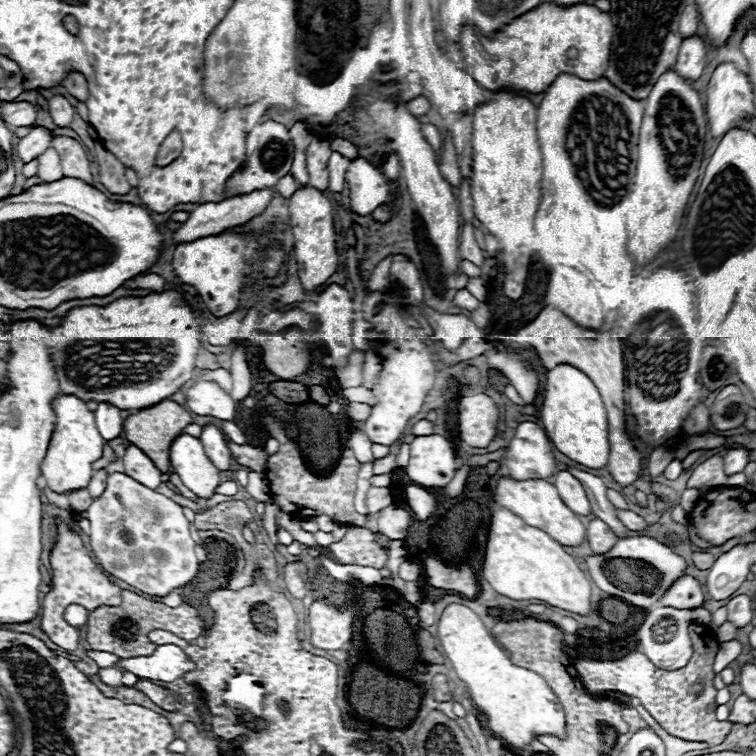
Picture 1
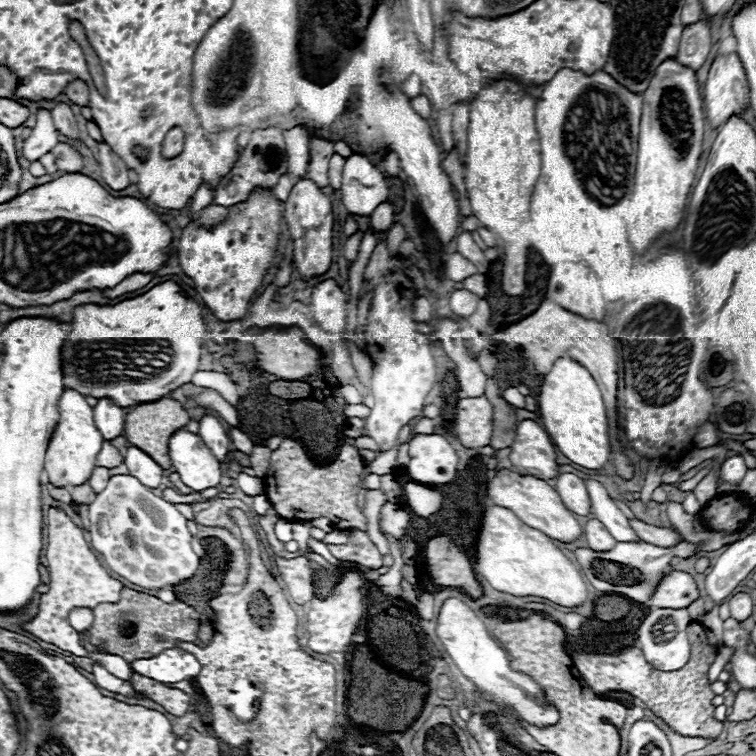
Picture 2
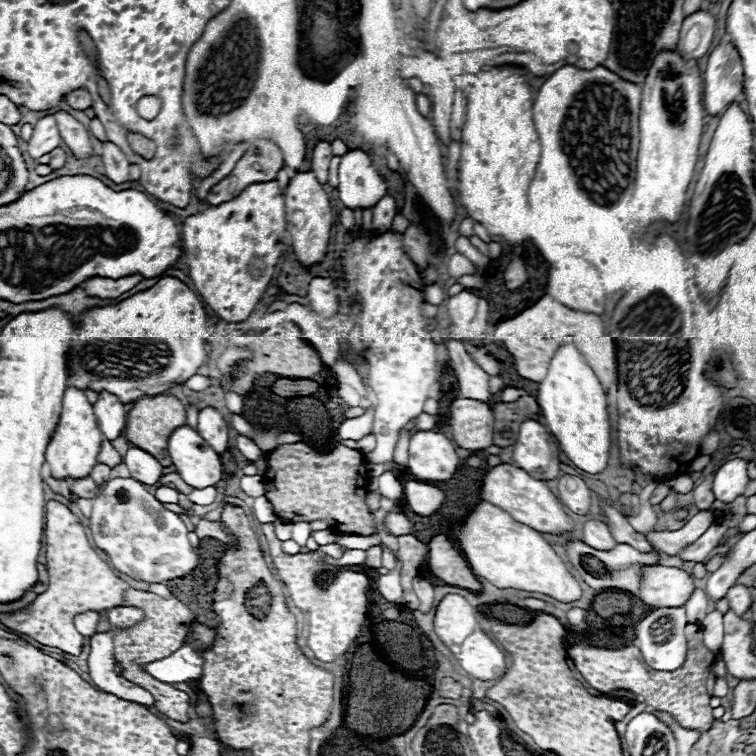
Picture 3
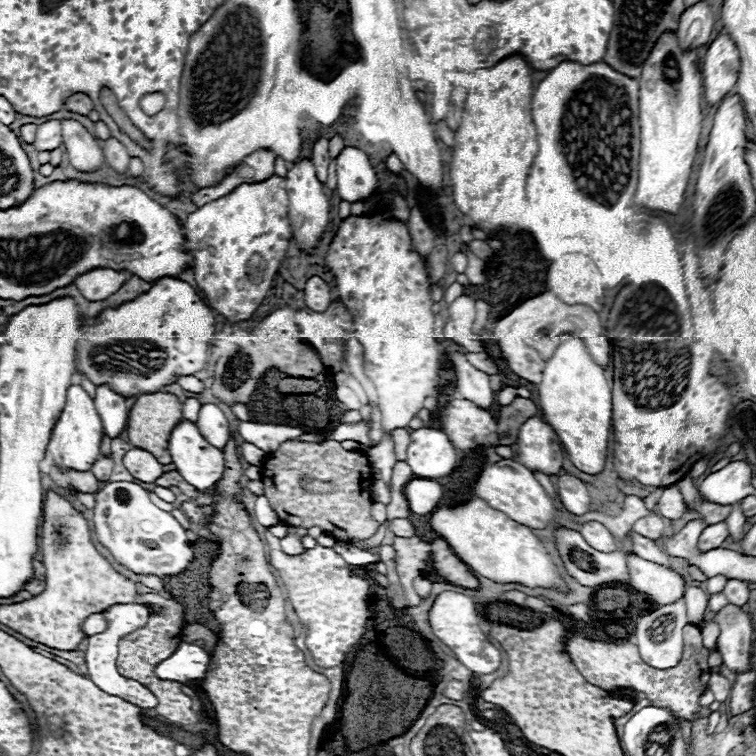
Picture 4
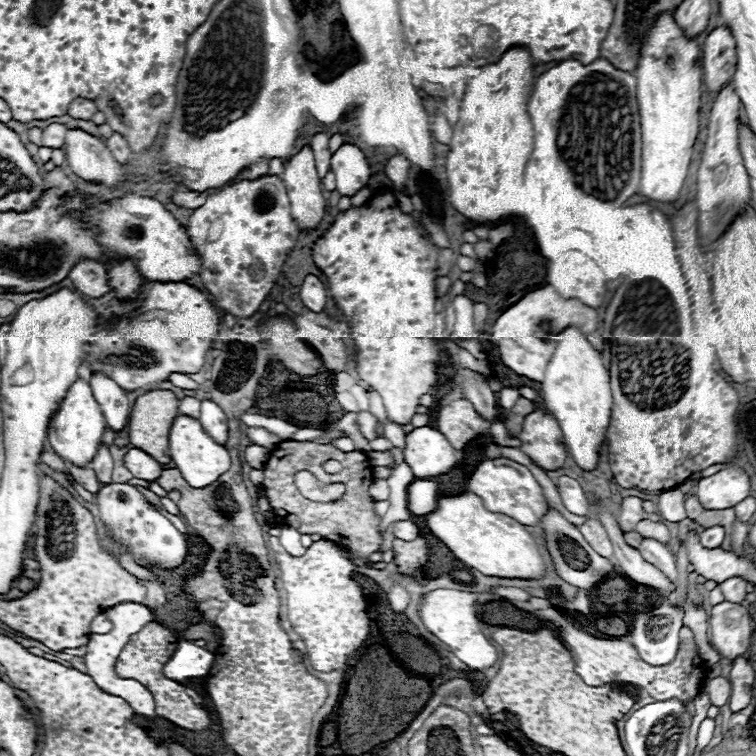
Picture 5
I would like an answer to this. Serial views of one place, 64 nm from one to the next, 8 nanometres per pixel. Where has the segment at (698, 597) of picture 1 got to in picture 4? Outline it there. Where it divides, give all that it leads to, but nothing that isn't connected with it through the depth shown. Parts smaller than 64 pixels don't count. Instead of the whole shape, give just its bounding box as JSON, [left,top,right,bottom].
[630,554,686,606]

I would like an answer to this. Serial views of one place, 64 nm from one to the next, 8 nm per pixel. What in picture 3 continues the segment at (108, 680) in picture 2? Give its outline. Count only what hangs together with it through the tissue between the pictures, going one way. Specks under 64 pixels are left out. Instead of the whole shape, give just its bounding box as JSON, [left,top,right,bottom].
[88,634,154,706]

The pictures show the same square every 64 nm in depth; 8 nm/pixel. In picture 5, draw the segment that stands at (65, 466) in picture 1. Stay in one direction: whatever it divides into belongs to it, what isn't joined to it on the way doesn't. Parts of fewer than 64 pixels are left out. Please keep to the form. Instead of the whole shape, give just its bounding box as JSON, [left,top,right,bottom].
[48,380,106,468]

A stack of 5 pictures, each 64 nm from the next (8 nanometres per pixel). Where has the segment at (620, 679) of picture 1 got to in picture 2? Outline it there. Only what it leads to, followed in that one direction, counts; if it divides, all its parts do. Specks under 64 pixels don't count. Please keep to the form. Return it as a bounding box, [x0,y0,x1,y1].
[572,622,724,738]

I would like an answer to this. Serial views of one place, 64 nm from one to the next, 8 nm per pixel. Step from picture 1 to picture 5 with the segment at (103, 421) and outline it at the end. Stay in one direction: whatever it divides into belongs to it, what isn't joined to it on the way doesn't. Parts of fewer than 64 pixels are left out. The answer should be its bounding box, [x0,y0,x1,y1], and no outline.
[90,374,130,432]

